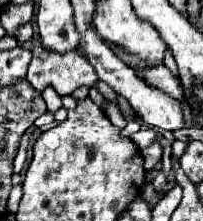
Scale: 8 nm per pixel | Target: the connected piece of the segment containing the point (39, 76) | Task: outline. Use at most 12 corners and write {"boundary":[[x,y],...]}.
{"boundary":[[82,54],[32,58],[26,80],[66,96],[98,76]]}

